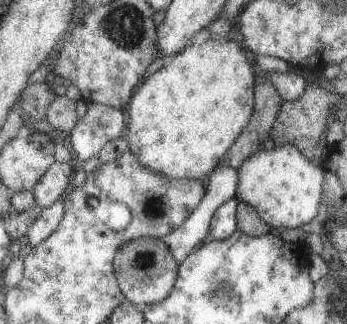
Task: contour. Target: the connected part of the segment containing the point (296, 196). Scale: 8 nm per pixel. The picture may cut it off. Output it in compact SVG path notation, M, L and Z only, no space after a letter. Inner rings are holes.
M282 144L272 149L260 149L246 158L236 169L237 180L234 195L221 203L209 221L210 237L221 240L228 237L235 226L237 202L247 203L257 216L271 228L316 226L317 207L321 203L324 170L312 164L290 144Z

